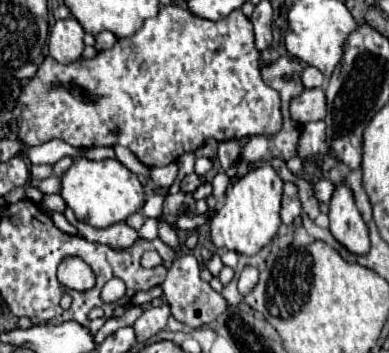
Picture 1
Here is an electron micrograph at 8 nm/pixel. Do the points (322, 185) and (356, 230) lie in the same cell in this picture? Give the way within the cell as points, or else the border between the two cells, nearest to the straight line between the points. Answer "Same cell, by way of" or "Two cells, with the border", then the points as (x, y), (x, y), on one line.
Two cells, with the border (328, 203), (331, 201), (331, 198), (333, 197), (333, 192), (335, 192), (336, 186)

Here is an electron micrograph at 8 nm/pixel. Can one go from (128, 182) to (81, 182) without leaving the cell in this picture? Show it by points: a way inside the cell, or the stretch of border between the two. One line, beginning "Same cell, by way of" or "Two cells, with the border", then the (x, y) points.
Same cell, by way of (100, 183)

